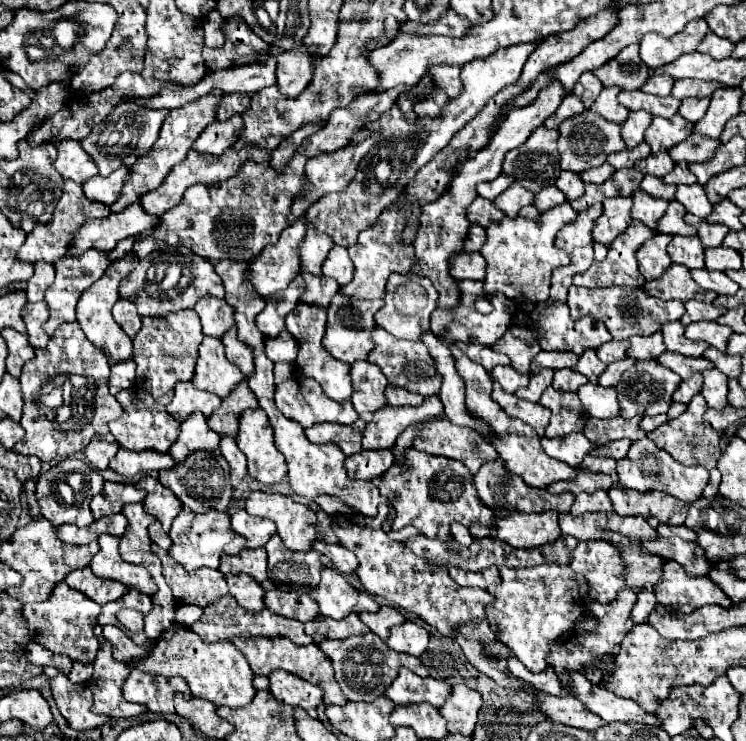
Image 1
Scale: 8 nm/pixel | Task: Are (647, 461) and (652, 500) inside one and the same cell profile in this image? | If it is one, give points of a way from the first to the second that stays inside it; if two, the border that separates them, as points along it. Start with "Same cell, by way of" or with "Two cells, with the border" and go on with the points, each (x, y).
Two cells, with the border (618, 484), (623, 485), (627, 489), (636, 489), (642, 492), (657, 490), (668, 493), (688, 504)

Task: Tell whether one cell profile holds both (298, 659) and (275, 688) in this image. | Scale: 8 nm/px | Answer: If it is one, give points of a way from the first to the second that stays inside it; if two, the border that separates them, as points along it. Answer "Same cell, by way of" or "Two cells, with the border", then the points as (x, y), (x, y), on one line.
Two cells, with the border (268, 676), (273, 671), (278, 670), (294, 673), (296, 676), (301, 677), (301, 679), (320, 687), (323, 694), (323, 702)

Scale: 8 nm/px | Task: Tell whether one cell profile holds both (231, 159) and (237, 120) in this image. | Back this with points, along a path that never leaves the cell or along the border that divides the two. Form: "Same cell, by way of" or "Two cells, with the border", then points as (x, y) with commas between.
Two cells, with the border (193, 148), (195, 151), (199, 151), (199, 153), (220, 155), (235, 144)

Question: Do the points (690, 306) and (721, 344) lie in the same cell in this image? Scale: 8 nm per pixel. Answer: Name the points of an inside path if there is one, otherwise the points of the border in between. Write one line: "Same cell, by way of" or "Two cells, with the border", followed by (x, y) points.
Two cells, with the border (685, 326), (690, 325), (694, 322), (715, 320)

